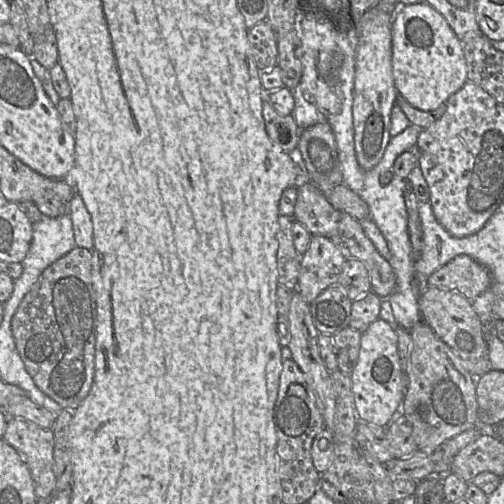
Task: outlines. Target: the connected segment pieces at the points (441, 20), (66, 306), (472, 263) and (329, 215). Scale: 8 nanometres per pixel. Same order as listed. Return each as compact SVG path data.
M427 2L402 5L392 18L394 86L414 108L432 111L445 104L467 82L462 43L446 19Z
M75 247L48 266L20 302L11 320L16 349L34 384L62 409L75 410L88 395L94 379L97 300L92 277L92 252Z
M458 255L425 279L424 286L451 290L474 299L491 284L492 277L486 267L468 255Z
M313 182L298 186L297 194L295 220L313 236L324 236L342 245L339 233L341 211L336 210L328 202Z

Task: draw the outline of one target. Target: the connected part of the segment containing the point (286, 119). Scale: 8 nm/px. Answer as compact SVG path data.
M264 101L263 118L266 132L274 144L284 152L298 152L299 128L292 115L280 115Z

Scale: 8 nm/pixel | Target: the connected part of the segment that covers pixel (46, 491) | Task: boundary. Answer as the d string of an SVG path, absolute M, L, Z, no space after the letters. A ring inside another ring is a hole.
M8 418L2 437L27 465L37 498L49 499L54 494L54 434L24 418Z

